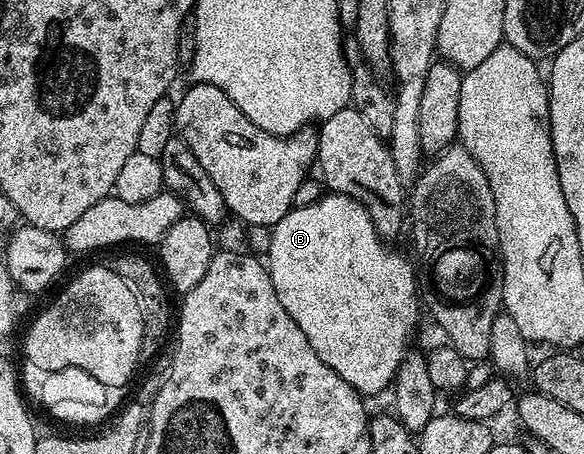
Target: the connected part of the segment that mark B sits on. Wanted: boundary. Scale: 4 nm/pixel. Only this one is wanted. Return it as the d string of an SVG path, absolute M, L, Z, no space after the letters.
M324 194L320 200L313 202L313 206L292 207L291 211L285 214L285 218L281 218L281 222L277 222L270 232L271 245L267 248L265 263L267 273L270 274L273 282L273 290L277 290L277 298L281 298L281 306L285 306L289 318L293 318L293 322L297 322L297 326L301 326L301 334L305 334L305 338L309 338L309 346L313 346L313 350L317 350L317 358L321 358L321 362L325 362L325 366L329 366L329 370L341 374L341 378L345 378L345 382L349 382L349 386L353 386L364 397L375 396L378 392L385 391L386 388L388 391L402 364L403 355L409 349L407 339L410 338L411 331L419 324L421 289L417 279L416 265L410 264L399 252L387 252L386 246L383 245L386 244L384 237L380 236L379 231L373 226L371 215L365 210L365 206L361 206L361 202L348 196Z

